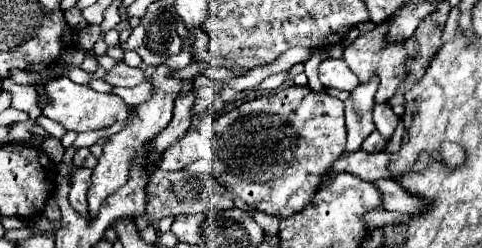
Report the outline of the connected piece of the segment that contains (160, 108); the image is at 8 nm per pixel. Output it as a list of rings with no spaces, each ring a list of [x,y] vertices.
[[[161,65],[151,75],[151,85],[153,85],[151,99],[141,103],[141,105],[135,105],[133,107],[133,115],[135,117],[103,145],[103,155],[99,157],[99,165],[93,169],[93,185],[89,189],[89,193],[87,193],[87,197],[89,197],[89,213],[97,213],[101,203],[111,193],[115,193],[117,189],[121,189],[127,183],[129,165],[131,165],[137,149],[141,149],[147,143],[147,139],[151,139],[155,133],[159,133],[159,129],[165,129],[165,125],[171,121],[175,99],[179,95],[187,93],[193,87],[193,81],[191,79],[175,79],[175,77],[171,77],[171,69],[167,65]]]

